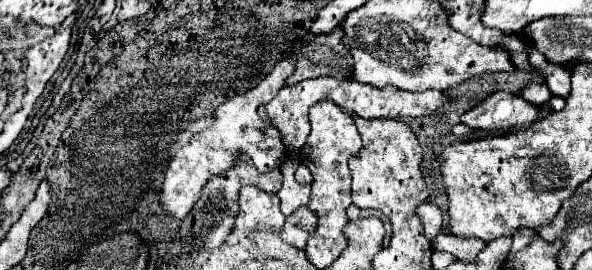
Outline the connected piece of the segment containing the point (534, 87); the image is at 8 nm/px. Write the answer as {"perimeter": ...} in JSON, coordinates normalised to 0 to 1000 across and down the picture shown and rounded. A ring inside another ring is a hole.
{"perimeter":[[[897,311],[897,319],[890,319],[877,356],[887,363],[887,370],[894,370],[897,385],[914,393],[914,385],[924,385],[924,378],[931,370],[934,348],[927,341],[924,311]]]}

